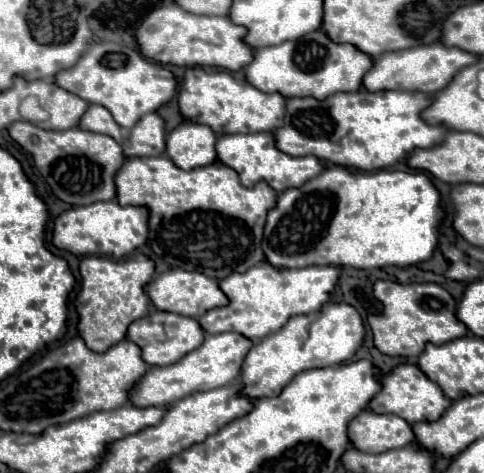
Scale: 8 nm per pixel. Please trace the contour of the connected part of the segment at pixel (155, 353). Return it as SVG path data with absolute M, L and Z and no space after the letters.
M151 310L145 318L133 322L129 326L127 338L133 340L141 350L143 350L143 360L151 366L169 366L181 360L185 354L191 350L199 348L205 340L205 330L195 318L173 314L173 312L163 312L163 310Z

